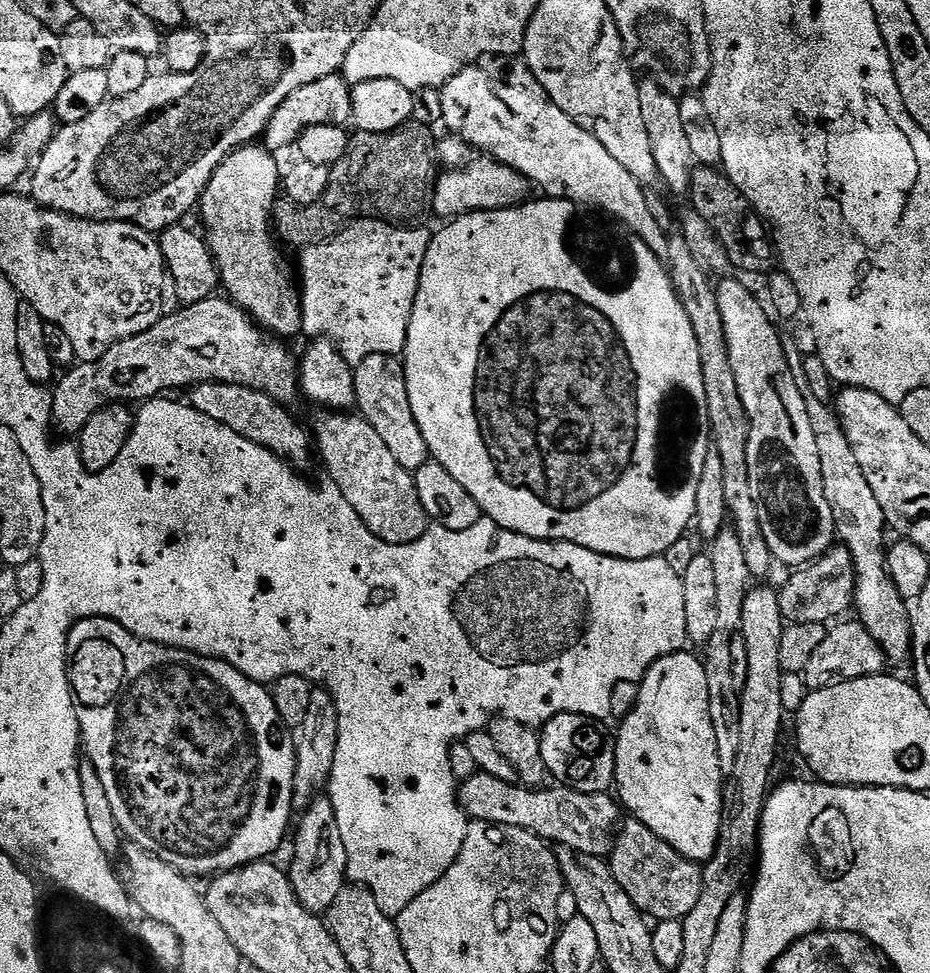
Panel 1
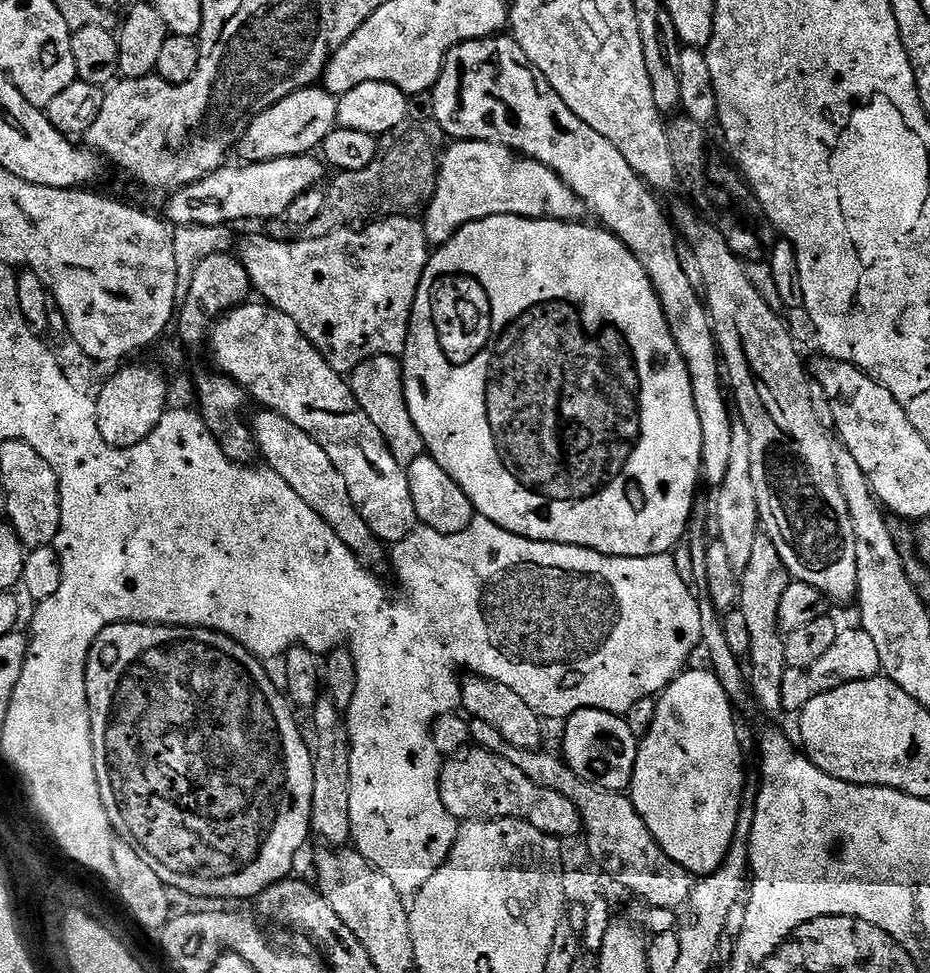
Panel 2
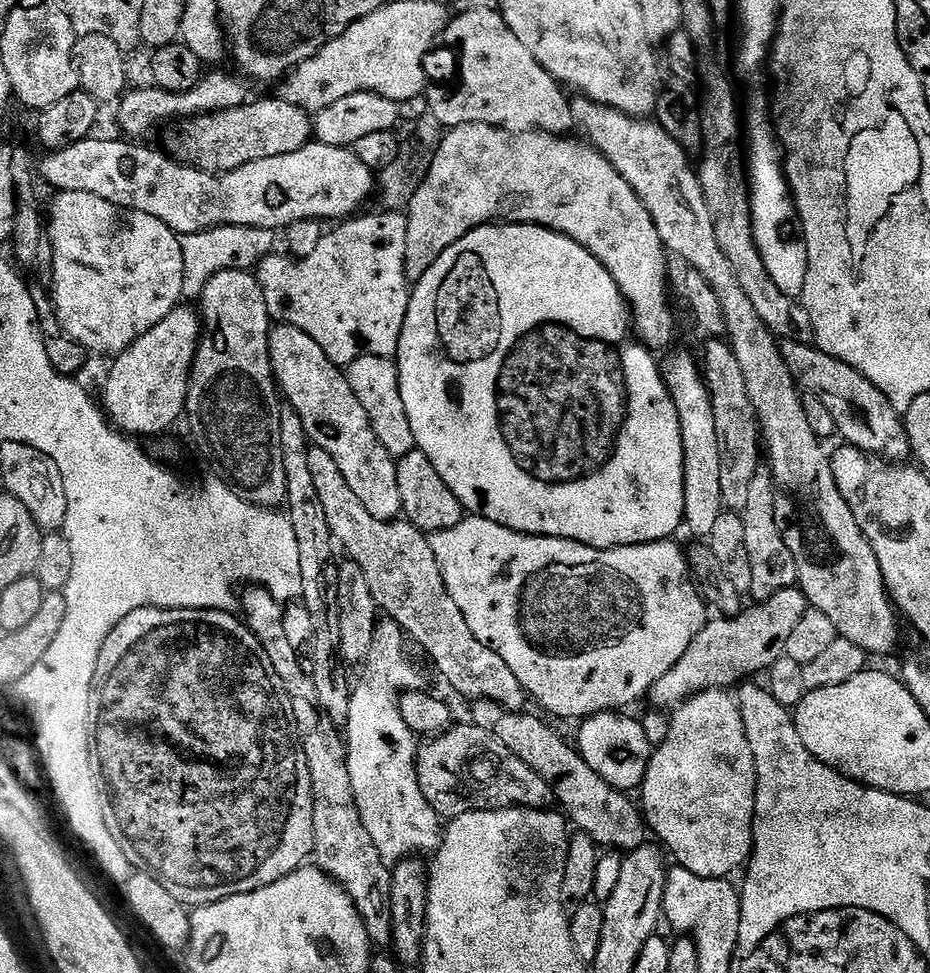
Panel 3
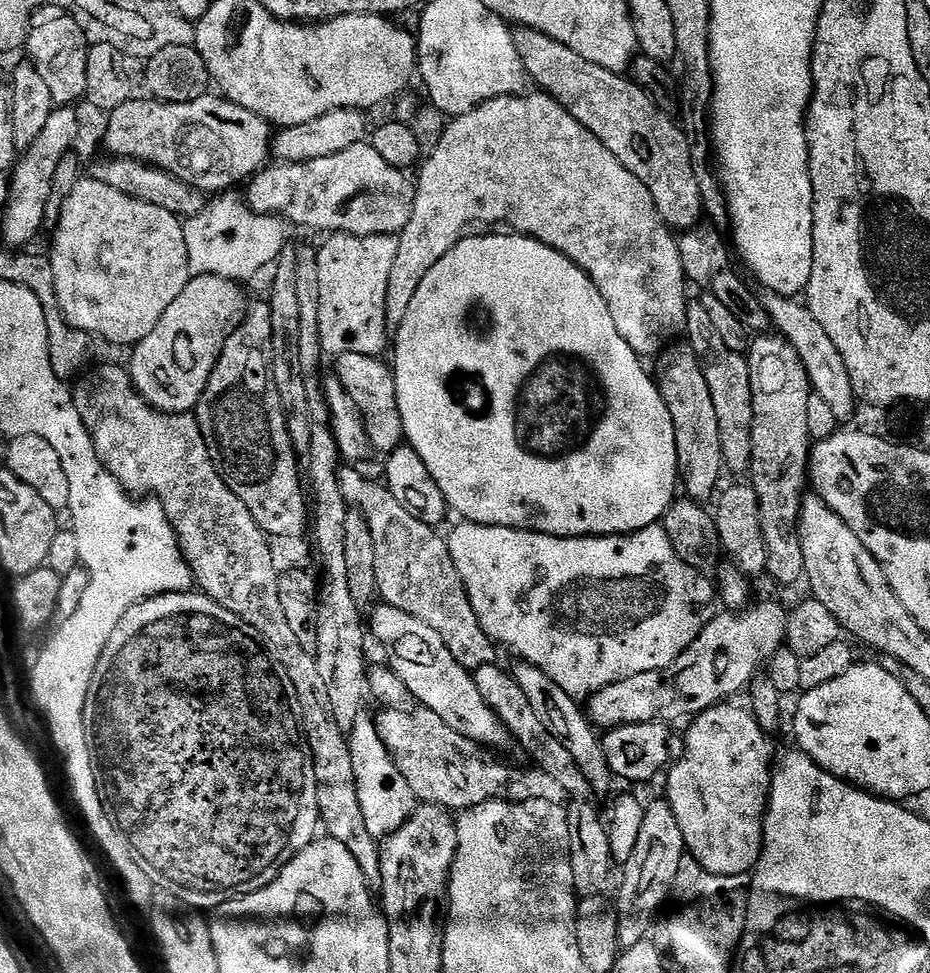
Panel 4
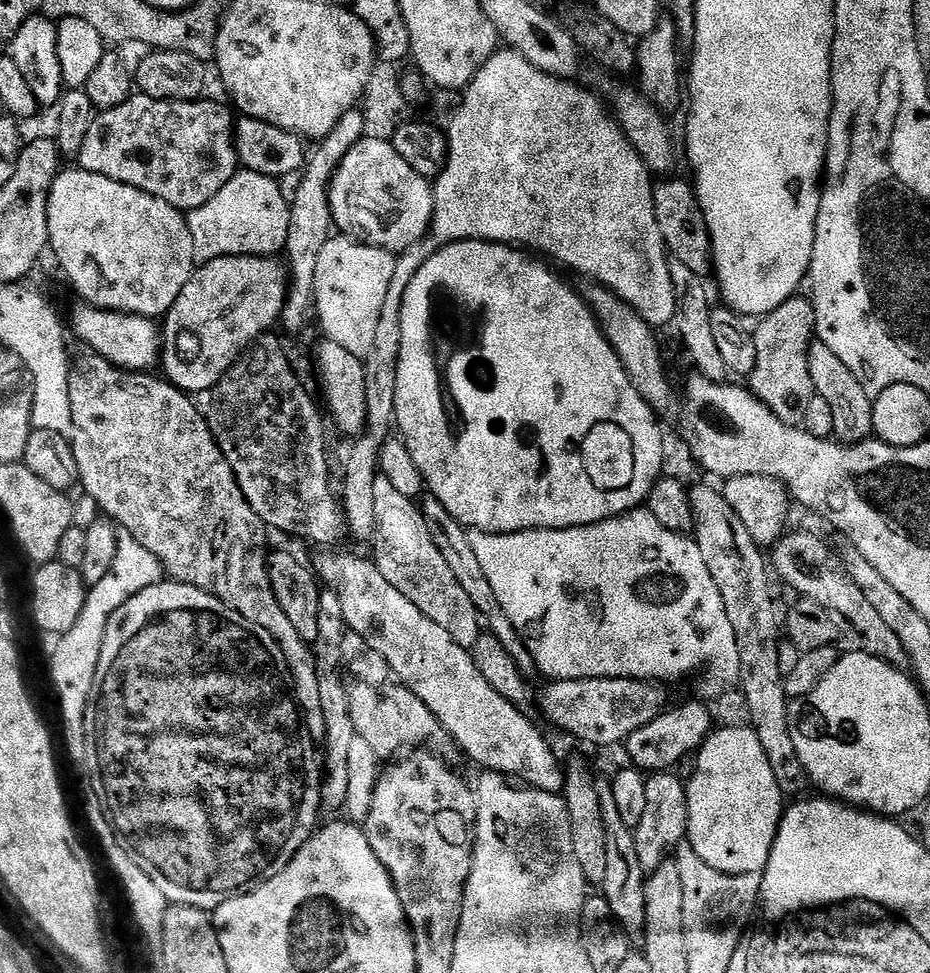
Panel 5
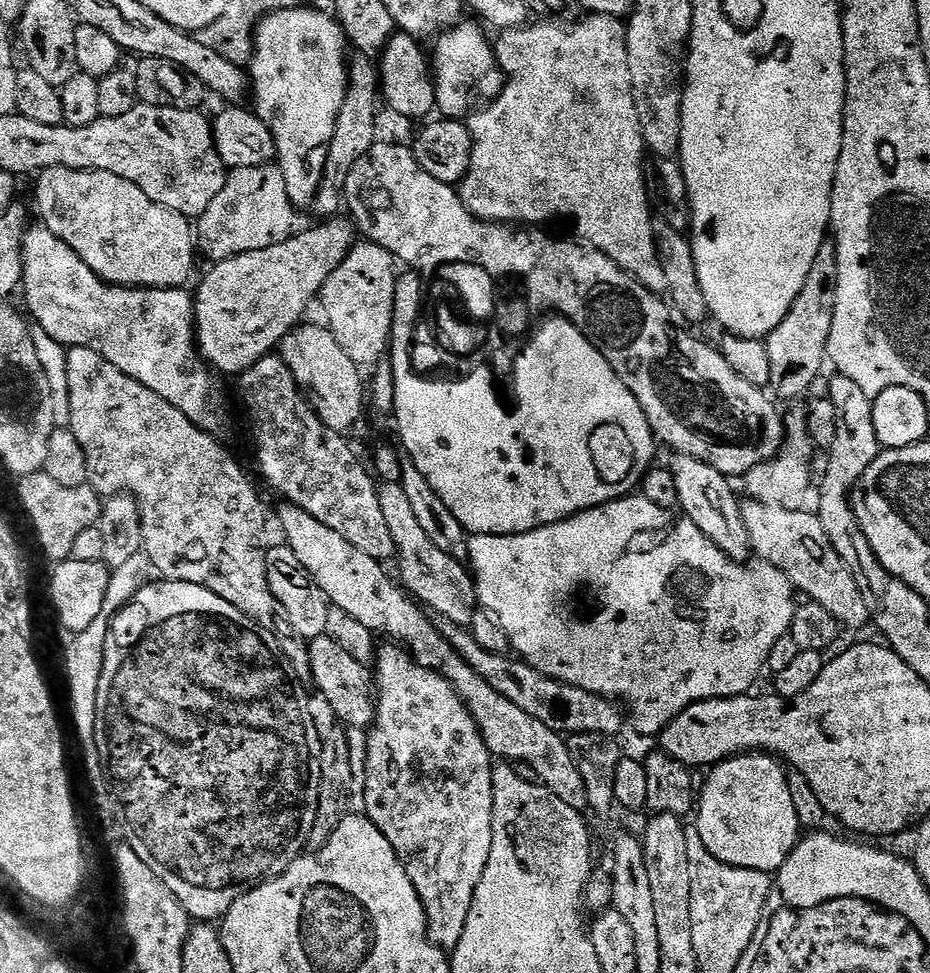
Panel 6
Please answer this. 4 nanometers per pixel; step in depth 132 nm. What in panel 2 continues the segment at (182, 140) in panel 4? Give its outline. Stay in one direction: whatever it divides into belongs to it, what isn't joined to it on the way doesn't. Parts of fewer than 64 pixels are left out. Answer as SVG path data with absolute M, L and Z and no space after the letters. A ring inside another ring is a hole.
M320 86L299 88L294 94L282 98L282 102L248 121L238 140L238 148L244 151L243 159L249 164L261 164L267 160L315 153L337 127L336 101L337 97Z

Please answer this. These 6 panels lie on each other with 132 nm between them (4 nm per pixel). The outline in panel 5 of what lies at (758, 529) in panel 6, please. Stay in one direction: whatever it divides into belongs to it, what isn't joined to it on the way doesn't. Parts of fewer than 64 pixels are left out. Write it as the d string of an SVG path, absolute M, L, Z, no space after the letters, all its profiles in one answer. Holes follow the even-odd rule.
M792 532L784 534L770 552L770 564L775 575L785 580L797 593L797 597L818 602L836 620L841 633L852 635L857 649L877 656L882 662L892 664L901 670L909 667L906 646L898 642L898 634L886 626L886 622L870 606L870 601L862 590L844 571L843 563L835 551L828 549L824 540L819 540L812 532ZM772 553L772 556L771 556ZM777 572L777 573L776 573Z

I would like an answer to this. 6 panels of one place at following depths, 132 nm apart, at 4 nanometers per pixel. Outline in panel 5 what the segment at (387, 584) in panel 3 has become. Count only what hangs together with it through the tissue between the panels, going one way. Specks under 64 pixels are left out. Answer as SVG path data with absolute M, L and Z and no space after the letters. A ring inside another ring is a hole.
M377 475L374 482L374 518L376 519L374 562L378 570L382 570L382 578L386 578L386 582L390 582L394 590L406 594L406 598L410 598L410 602L414 602L414 606L418 606L418 610L422 610L422 614L430 618L430 622L438 622L438 626L442 626L442 630L446 630L446 634L450 634L450 638L454 638L458 646L471 650L474 642L478 642L482 634L482 617L476 611L474 602L470 602L466 590L462 590L458 578L454 578L450 565L446 563L446 558L442 558L438 546L434 546L434 538L430 538L430 530L426 530L426 520L422 518L419 503L413 497L400 493L384 476Z

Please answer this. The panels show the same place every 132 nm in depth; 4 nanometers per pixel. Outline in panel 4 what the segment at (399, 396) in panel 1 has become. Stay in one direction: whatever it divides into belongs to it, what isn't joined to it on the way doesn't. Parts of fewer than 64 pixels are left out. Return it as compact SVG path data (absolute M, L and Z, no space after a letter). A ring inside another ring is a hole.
M342 354L335 357L334 375L342 382L342 386L346 386L346 394L350 394L350 398L354 398L354 406L358 406L358 410L364 419L366 426L366 434L370 434L370 442L373 449L377 453L387 454L393 452L396 448L401 447L405 443L404 427L402 426L402 410L398 410L398 390L396 389L396 374L391 367L384 365L385 361L378 356L367 356L366 354Z

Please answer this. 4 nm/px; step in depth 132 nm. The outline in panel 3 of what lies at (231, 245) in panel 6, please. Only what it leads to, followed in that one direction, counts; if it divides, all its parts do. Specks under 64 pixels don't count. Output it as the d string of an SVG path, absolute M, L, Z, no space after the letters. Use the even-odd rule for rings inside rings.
M224 224L221 228L208 228L204 232L195 232L189 236L180 236L182 262L184 263L184 285L182 297L185 301L199 301L204 293L206 282L214 278L216 272L235 268L255 269L265 256L273 251L278 236L270 228L247 228L237 224Z

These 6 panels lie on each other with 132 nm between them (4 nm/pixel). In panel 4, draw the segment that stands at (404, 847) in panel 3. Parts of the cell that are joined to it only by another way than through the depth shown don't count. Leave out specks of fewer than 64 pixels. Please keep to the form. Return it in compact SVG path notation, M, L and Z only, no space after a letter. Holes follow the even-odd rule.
M362 714L358 722L354 722L348 745L354 762L354 778L358 782L358 806L362 806L362 818L366 818L366 830L377 838L389 836L412 817L418 807L416 796L410 786L406 786L406 778L398 774L398 766L394 766L371 715Z

